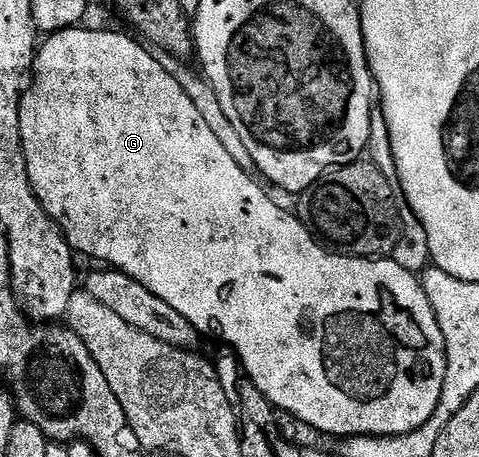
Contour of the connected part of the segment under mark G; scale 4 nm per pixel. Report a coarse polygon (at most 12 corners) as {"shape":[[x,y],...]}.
{"shape":[[51,33],[30,186],[301,425],[404,436],[423,283],[325,247],[139,39]]}

